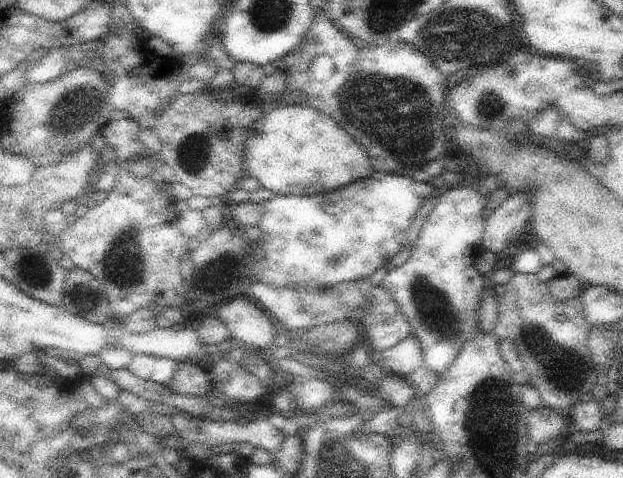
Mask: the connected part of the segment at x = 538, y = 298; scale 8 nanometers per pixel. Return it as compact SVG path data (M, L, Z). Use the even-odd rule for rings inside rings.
M516 273L504 285L493 285L495 297L499 302L498 320L493 331L498 341L508 339L515 344L519 357L524 361L528 372L528 382L539 392L544 406L567 414L584 395L590 395L598 381L598 371L594 364L588 344L591 325L587 321L581 294L571 299L555 299L549 289L549 282L541 281L537 273Z

